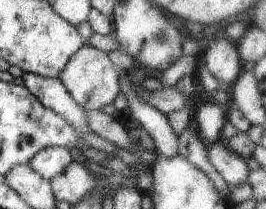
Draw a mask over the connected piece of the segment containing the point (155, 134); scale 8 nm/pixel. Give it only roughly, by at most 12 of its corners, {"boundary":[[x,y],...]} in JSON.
{"boundary":[[119,71],[132,116],[152,139],[154,152],[179,155],[178,136],[167,115],[144,103],[130,73]]}

